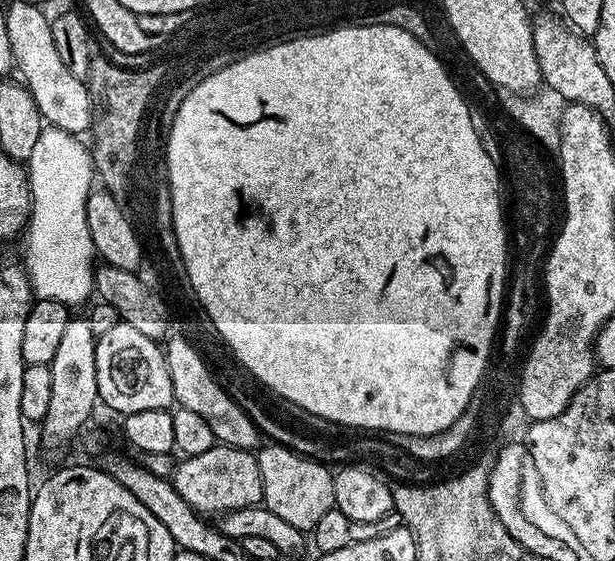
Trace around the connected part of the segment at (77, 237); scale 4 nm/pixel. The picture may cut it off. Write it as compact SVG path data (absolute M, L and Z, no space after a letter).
M43 127L36 147L28 161L30 181L30 218L25 229L26 260L24 271L33 295L39 300L55 300L67 306L82 304L95 295L96 253L92 234L88 230L88 194L95 187L96 173L91 149L81 144L79 137L68 130Z

